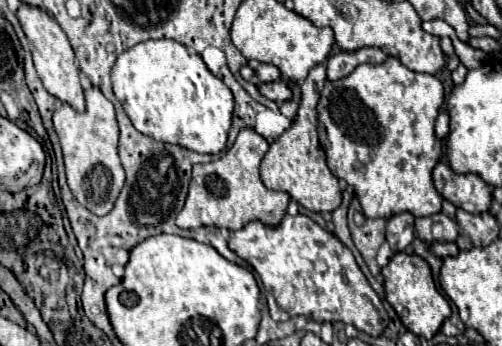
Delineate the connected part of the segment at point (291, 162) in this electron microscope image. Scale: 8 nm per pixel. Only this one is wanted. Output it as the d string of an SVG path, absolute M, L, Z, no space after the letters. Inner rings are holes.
M318 63L316 67L310 69L308 77L302 83L302 103L292 127L284 131L284 135L280 135L280 139L276 139L270 145L260 165L260 177L268 189L286 191L302 207L316 213L334 211L342 203L340 183L326 165L326 153L318 141L316 131L316 103L320 99L324 81L326 81L326 65Z

